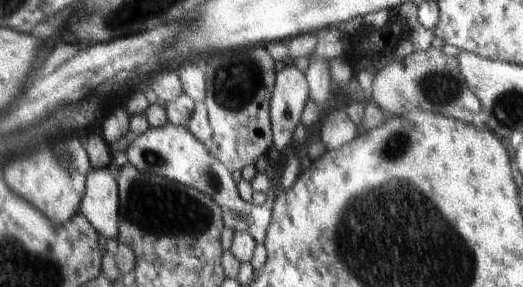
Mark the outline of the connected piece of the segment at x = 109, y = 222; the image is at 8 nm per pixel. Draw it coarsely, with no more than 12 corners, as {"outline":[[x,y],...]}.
{"outline":[[111,169],[87,175],[81,214],[119,236],[119,185]]}

